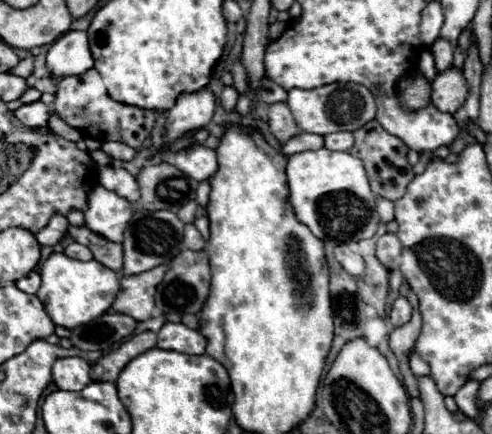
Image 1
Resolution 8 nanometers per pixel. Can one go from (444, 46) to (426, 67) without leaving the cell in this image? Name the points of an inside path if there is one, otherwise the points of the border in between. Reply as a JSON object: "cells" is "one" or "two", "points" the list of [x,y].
{"cells":"two","points":[[429,51],[434,56],[434,63],[436,66],[436,71],[438,72]]}

